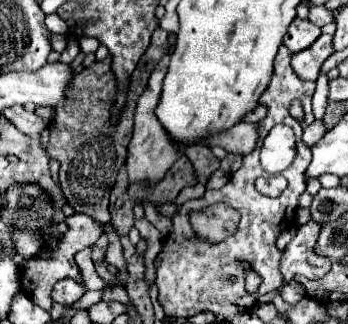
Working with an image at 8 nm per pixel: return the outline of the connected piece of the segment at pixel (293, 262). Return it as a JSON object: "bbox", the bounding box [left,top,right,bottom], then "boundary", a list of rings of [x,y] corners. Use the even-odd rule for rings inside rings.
{"bbox":[281,222,331,282],"boundary":[[[307,222],[299,228],[297,236],[287,244],[285,254],[281,258],[281,272],[285,274],[285,282],[289,282],[295,274],[321,278],[323,274],[329,272],[331,260],[327,256],[315,254],[319,232],[321,232],[321,224]]]}

